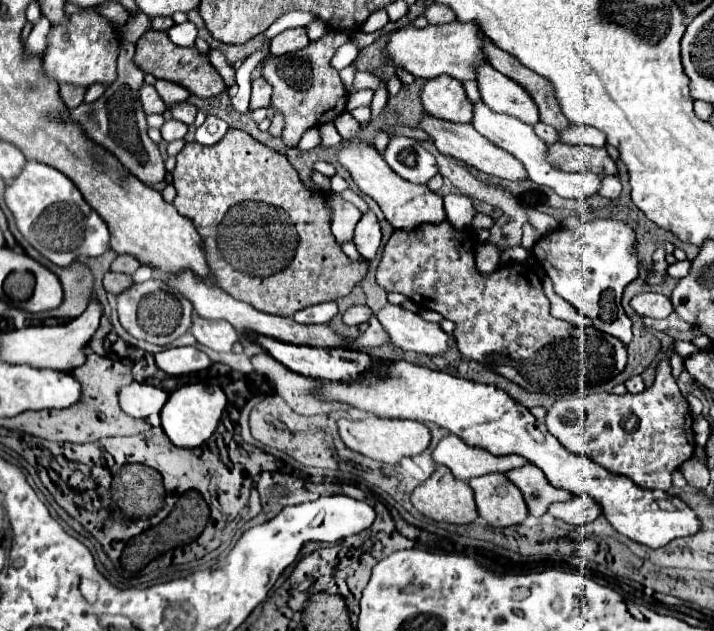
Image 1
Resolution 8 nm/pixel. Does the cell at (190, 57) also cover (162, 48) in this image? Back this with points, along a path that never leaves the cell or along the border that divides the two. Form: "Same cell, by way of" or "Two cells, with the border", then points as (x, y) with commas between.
Same cell, by way of (184, 51), (175, 57)

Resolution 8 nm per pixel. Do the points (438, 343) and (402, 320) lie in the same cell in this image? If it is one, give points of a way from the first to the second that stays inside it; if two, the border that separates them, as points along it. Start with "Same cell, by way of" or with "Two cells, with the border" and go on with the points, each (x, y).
Same cell, by way of (420, 332)

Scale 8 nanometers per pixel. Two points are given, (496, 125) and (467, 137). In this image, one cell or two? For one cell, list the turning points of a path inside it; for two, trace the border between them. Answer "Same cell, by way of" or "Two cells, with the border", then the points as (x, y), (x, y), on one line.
Two cells, with the border (472, 122), (474, 129), (479, 134), (484, 135), (495, 146), (501, 147), (504, 151), (518, 159), (518, 161), (521, 161), (526, 168), (529, 178)

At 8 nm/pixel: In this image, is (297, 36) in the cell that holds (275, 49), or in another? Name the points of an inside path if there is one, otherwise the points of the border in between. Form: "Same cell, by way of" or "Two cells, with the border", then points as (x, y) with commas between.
Same cell, by way of (287, 43)

